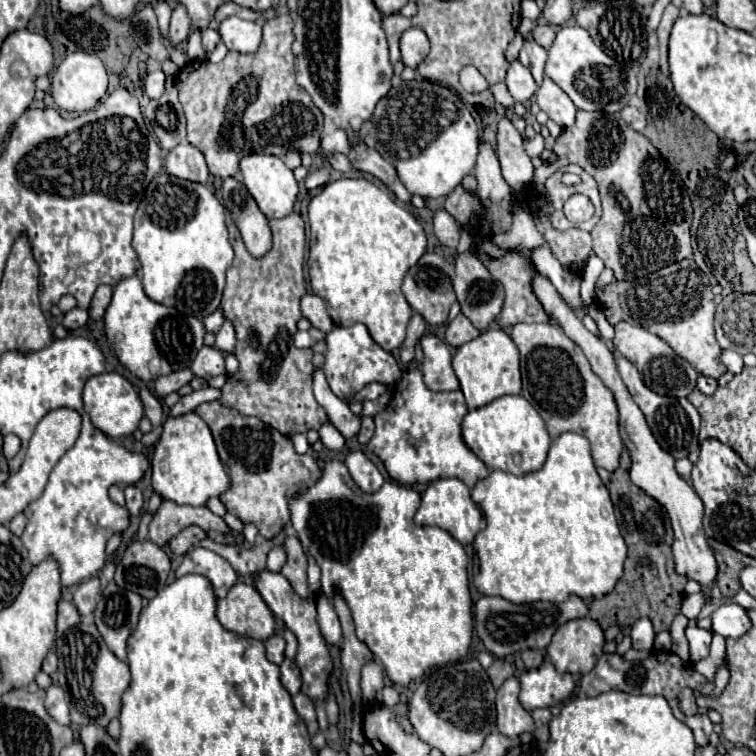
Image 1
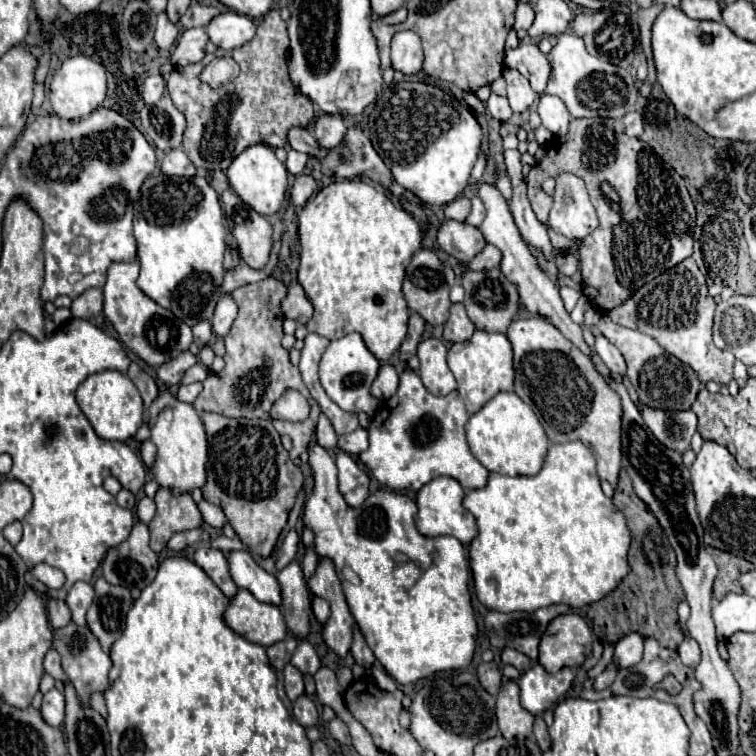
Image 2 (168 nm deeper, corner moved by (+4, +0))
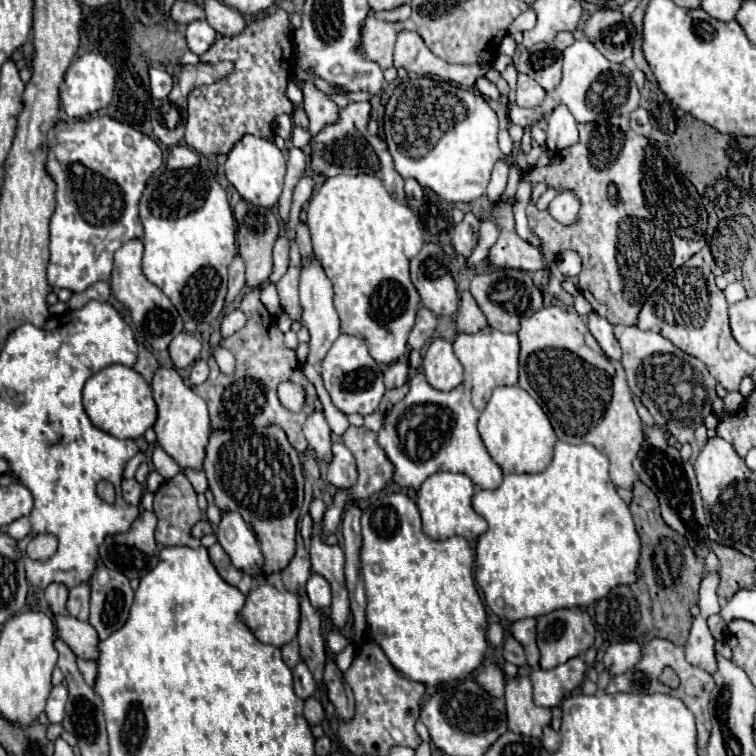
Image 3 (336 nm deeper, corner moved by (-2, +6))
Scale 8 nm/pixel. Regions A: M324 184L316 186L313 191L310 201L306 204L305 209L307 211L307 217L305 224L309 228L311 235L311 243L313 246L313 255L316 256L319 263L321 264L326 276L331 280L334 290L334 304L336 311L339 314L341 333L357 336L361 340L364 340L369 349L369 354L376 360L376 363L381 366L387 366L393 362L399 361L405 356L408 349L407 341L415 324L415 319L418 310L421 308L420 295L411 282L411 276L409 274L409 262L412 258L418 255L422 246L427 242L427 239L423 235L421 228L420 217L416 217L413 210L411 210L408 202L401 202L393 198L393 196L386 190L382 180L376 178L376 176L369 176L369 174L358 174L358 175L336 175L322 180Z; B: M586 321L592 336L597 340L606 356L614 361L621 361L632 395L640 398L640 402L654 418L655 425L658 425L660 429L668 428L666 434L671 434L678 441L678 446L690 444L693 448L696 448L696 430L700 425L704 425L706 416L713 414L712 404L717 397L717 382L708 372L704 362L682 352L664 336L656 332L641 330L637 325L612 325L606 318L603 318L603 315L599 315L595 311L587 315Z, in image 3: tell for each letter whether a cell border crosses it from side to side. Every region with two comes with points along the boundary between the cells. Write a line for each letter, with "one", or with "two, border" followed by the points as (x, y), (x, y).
A: one
B: two, border (613, 325), (612, 332), (621, 349), (621, 360)

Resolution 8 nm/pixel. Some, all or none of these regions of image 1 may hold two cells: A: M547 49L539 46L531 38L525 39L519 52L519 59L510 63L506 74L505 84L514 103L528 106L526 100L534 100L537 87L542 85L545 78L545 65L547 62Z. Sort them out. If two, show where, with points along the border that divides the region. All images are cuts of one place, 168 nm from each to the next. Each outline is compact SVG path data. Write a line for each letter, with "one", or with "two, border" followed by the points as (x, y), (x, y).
A: two, border (518, 60), (527, 67), (537, 86)

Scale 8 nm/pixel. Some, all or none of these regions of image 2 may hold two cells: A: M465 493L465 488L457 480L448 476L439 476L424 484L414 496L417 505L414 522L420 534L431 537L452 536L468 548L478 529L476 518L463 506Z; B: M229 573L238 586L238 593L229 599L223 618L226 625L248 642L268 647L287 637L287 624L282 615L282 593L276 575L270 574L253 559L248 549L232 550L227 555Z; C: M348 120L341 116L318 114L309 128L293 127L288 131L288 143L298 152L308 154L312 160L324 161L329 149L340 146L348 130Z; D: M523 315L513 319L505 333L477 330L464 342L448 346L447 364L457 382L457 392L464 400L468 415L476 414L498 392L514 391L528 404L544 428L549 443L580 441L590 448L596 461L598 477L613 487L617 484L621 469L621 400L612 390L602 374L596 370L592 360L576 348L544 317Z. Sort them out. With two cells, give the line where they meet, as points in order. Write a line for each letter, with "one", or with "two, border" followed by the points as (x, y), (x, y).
A: one
B: two, border (238, 589), (247, 589), (259, 601), (272, 603), (279, 607)
C: two, border (312, 126), (315, 139), (328, 149)
D: two, border (505, 332), (505, 336), (513, 351), (513, 390)

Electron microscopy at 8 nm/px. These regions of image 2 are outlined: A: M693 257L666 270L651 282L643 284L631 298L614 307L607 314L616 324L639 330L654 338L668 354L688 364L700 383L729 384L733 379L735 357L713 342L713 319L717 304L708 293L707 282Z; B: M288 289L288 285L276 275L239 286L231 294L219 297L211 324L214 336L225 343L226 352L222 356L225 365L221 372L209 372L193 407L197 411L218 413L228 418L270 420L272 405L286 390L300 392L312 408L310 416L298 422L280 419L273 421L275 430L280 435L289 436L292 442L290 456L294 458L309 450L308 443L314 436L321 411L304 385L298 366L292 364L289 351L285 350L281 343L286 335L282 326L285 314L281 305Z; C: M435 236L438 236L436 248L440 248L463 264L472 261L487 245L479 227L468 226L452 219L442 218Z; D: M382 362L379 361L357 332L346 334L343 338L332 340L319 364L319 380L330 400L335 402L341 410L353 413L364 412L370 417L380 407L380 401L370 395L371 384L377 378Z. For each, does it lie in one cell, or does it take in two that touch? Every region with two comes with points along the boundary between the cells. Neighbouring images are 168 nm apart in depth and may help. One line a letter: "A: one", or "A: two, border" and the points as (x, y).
A: one
B: two, border (231, 294), (230, 296), (236, 307), (236, 317), (231, 323), (227, 334), (222, 339)
C: one
D: one

